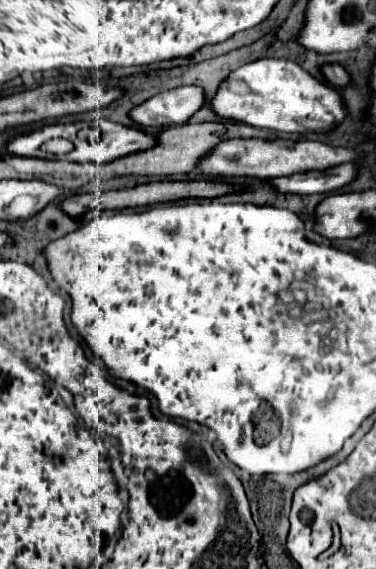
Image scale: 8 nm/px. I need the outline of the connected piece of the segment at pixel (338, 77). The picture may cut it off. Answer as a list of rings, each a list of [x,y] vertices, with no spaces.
[[[336,63],[334,65],[322,65],[320,71],[322,71],[324,79],[330,81],[332,85],[346,85],[350,81],[348,75],[346,75],[346,71],[340,65],[336,65]]]

